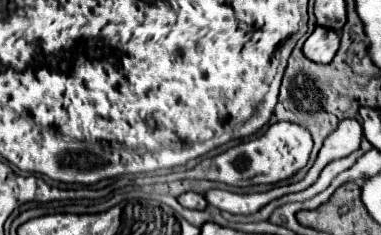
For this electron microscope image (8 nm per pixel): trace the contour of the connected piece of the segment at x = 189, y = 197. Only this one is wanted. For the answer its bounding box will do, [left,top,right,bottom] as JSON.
[178,191,208,209]

